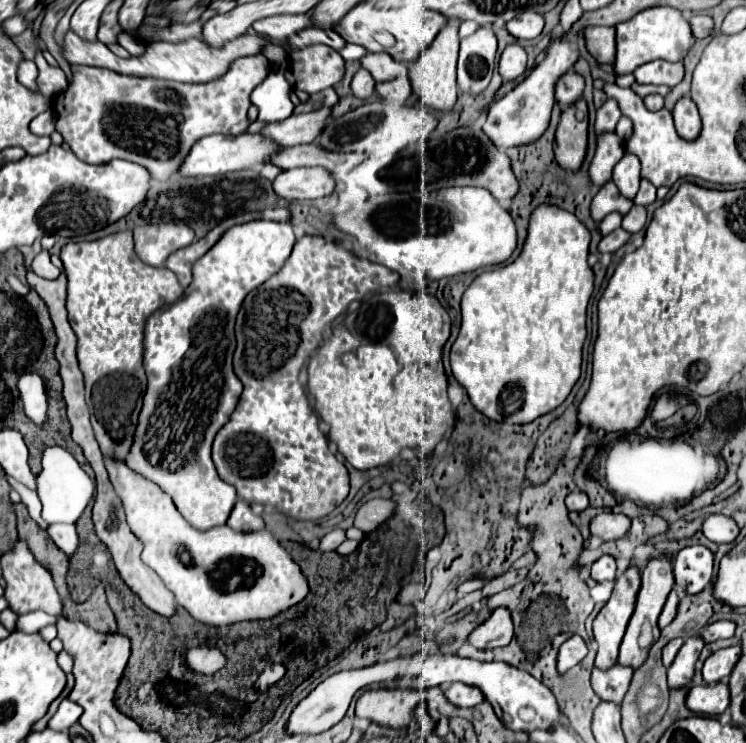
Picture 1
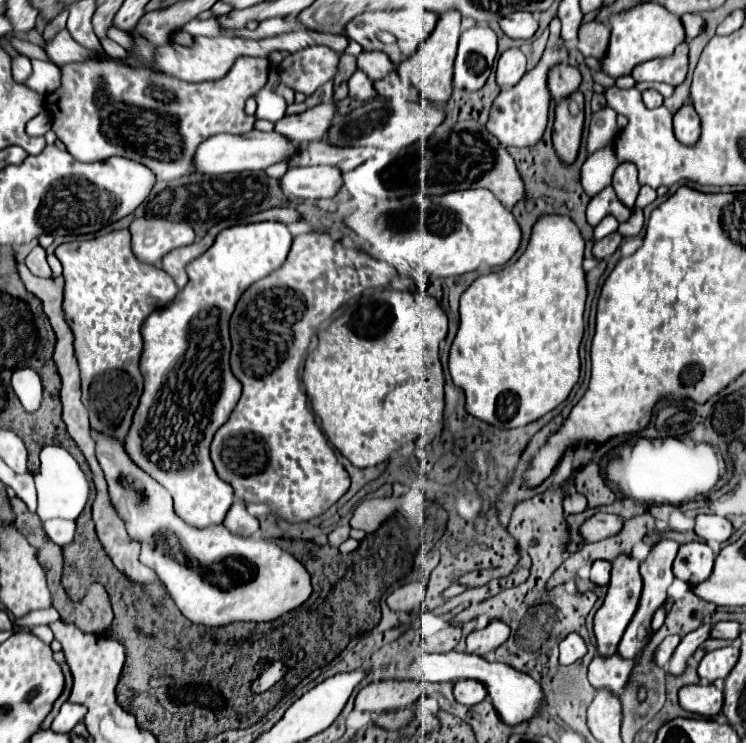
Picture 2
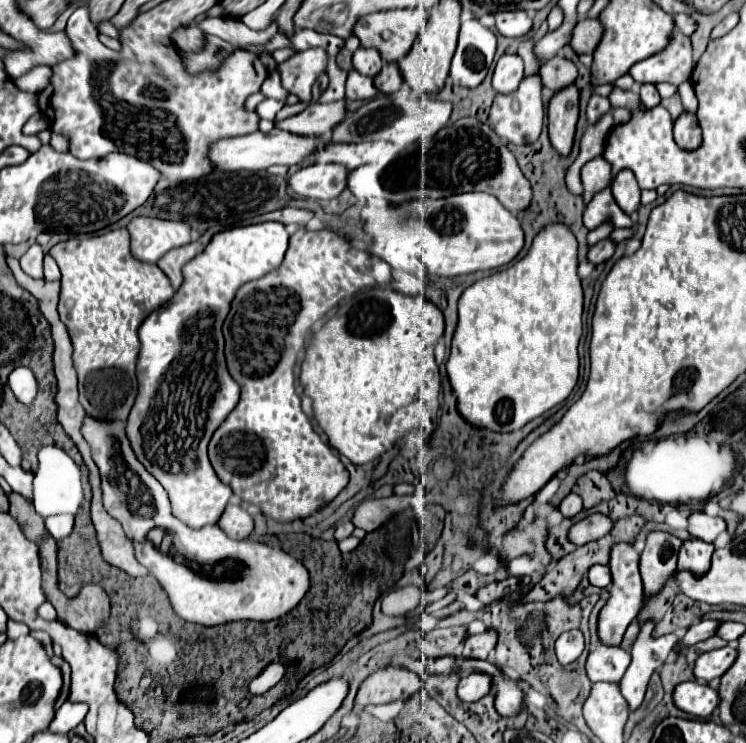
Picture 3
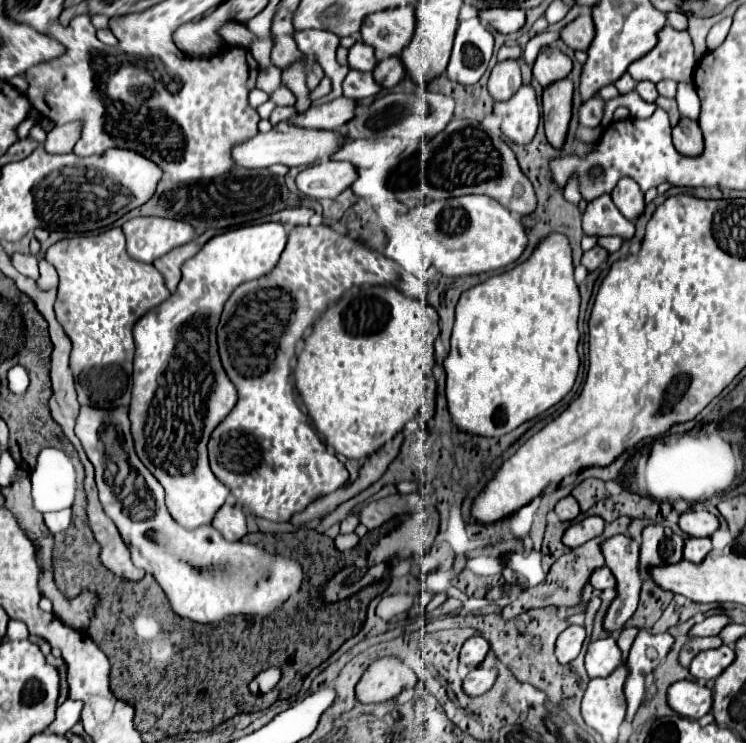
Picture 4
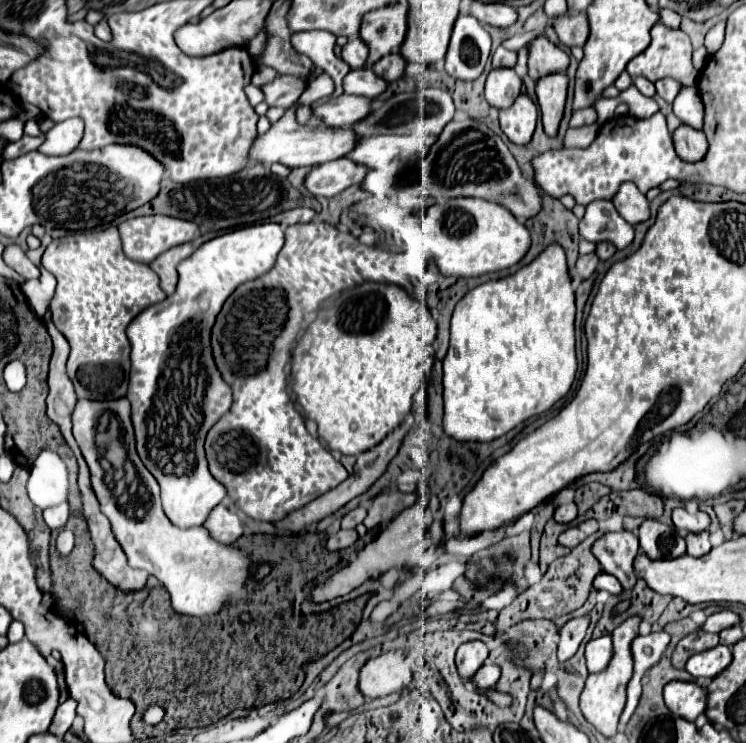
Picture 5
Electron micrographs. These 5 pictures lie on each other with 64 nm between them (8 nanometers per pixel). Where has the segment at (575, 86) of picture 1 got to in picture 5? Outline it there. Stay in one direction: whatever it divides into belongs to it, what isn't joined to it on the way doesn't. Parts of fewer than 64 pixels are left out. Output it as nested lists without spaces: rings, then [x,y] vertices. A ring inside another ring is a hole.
[[[546,36],[532,40],[530,58],[528,58],[528,76],[532,80],[540,80],[556,72],[566,72],[568,64],[570,64],[568,54],[560,50],[556,44],[552,44]]]

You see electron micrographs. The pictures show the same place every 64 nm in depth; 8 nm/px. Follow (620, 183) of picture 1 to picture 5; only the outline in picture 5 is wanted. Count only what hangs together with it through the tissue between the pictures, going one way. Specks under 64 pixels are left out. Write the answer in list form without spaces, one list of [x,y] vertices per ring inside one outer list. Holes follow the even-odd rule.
[[[630,182],[620,184],[620,190],[612,198],[612,204],[616,206],[618,214],[630,224],[638,224],[638,222],[644,222],[644,220],[650,218],[648,200],[636,188],[636,184],[630,184]]]

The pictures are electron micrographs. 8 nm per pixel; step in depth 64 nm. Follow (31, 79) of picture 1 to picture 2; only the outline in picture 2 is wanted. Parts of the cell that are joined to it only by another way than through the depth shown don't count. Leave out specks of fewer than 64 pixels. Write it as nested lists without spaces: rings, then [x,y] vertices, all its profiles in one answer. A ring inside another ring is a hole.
[[[18,56],[18,58],[14,58],[14,62],[12,62],[12,74],[14,74],[14,80],[16,80],[16,82],[28,80],[30,74],[32,74],[30,58],[28,58],[28,56]]]

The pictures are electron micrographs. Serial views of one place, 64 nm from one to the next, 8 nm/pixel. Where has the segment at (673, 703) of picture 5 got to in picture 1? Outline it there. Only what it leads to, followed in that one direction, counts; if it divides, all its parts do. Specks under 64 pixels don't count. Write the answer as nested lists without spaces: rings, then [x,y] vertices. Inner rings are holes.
[[[722,682],[712,686],[692,686],[686,696],[686,706],[698,714],[720,716],[730,706],[730,690]]]

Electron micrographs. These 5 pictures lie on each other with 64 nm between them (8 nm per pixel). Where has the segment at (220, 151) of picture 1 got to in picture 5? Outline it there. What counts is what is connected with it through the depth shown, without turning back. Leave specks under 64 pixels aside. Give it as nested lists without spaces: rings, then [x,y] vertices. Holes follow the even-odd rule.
[[[288,108],[286,114],[272,124],[272,128],[258,136],[248,152],[248,160],[256,162],[256,164],[274,164],[280,162],[288,168],[298,168],[298,166],[318,166],[330,160],[338,160],[340,156],[344,156],[344,152],[348,152],[348,148],[352,148],[352,144],[356,144],[358,136],[352,136],[352,130],[344,130],[344,128],[324,128],[324,126],[302,126],[296,122],[294,116],[294,108]]]

